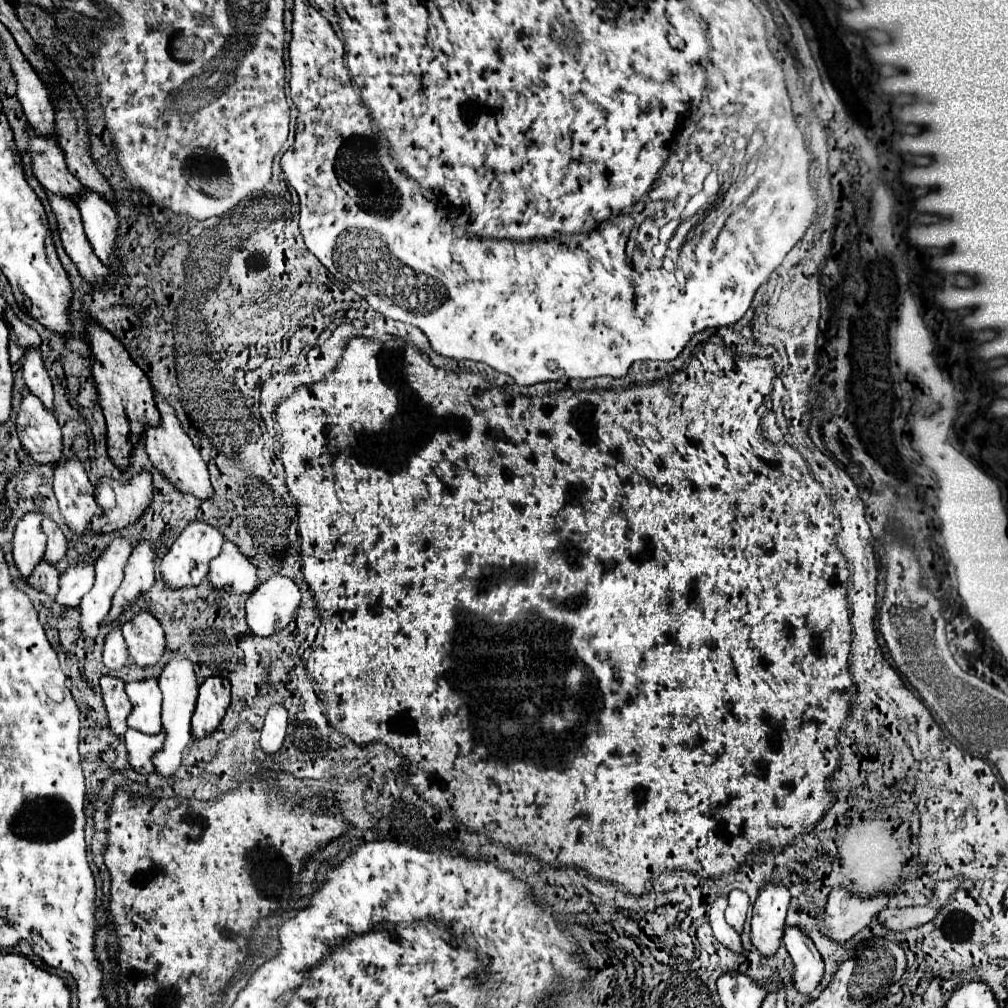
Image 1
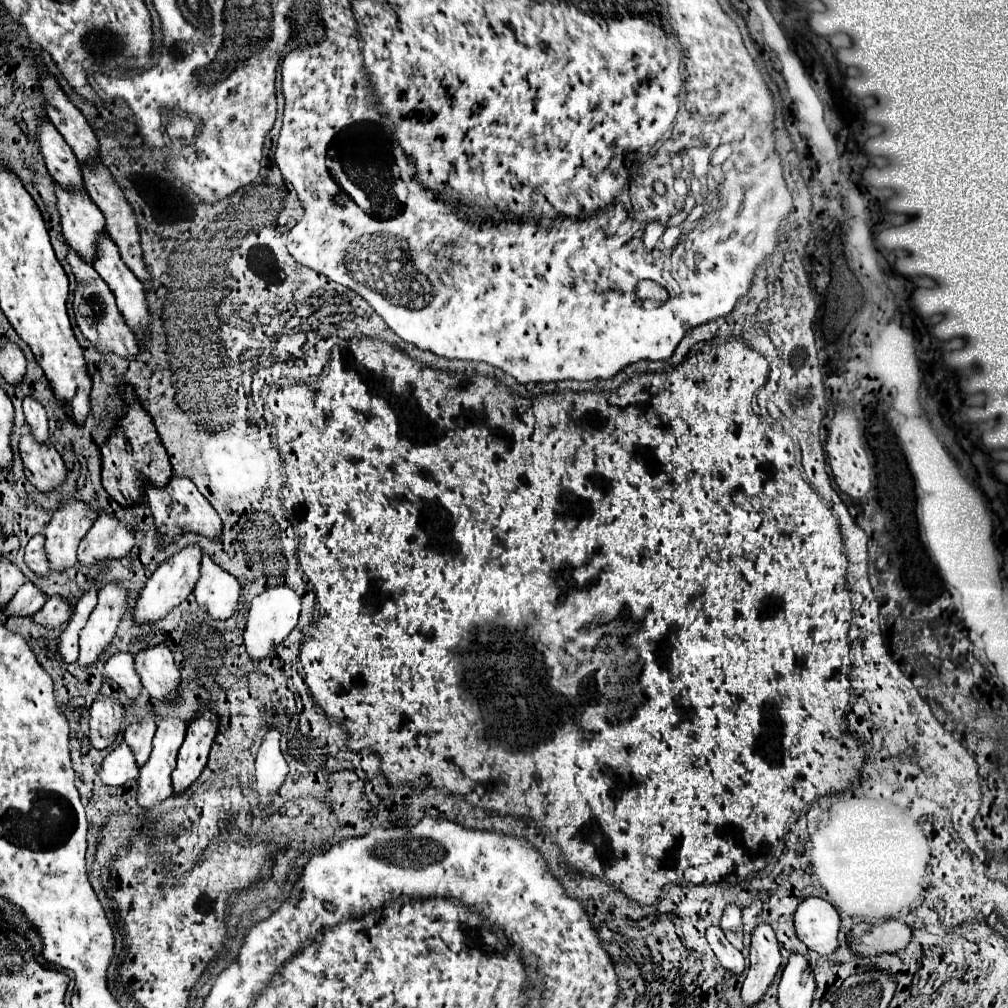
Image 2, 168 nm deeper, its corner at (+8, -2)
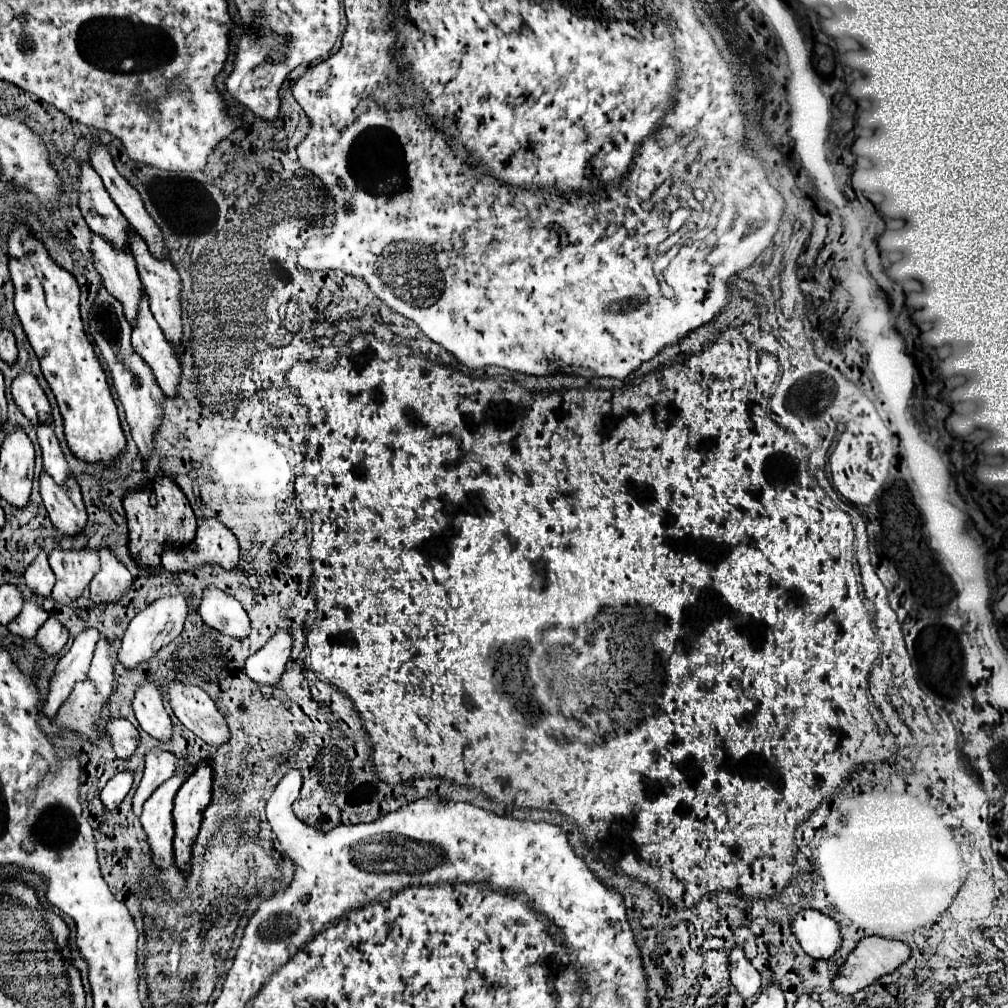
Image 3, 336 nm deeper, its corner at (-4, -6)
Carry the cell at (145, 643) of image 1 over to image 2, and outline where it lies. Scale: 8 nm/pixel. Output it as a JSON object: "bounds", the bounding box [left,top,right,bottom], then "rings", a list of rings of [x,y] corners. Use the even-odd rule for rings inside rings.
{"bounds":[134,644,180,700],"rings":[[[146,644],[134,658],[144,690],[156,700],[170,700],[180,682],[180,672],[170,648],[164,644]]]}

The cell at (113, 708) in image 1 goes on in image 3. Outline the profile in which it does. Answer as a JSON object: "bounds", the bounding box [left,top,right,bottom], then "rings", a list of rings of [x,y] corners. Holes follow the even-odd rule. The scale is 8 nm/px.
{"bounds":[108,718,140,760],"rings":[[[114,718],[114,720],[108,722],[108,732],[110,732],[110,738],[112,738],[112,746],[114,746],[116,756],[120,760],[132,758],[132,754],[136,752],[138,744],[140,744],[138,730],[128,720]]]}

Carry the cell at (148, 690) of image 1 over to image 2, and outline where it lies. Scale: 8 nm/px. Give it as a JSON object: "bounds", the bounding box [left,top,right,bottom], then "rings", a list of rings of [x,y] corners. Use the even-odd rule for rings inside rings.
{"bounds":[124,706,156,766],"rings":[[[148,706],[146,712],[138,720],[126,724],[126,728],[124,728],[124,740],[132,748],[138,766],[142,766],[148,760],[150,752],[152,752],[152,736],[154,736],[154,732],[156,732],[154,706]]]}

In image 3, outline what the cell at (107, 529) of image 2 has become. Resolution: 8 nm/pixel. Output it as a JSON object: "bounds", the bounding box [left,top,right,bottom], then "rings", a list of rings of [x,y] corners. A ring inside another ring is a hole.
{"bounds":[90,548,132,604],"rings":[[[104,548],[100,550],[100,572],[90,582],[90,600],[94,604],[116,604],[130,588],[132,576],[116,556]]]}

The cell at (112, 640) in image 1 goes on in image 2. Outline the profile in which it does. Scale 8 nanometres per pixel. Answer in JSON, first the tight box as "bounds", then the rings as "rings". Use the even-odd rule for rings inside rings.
{"bounds":[104,652,142,698],"rings":[[[130,652],[112,654],[104,664],[104,670],[106,670],[106,676],[114,680],[128,694],[128,698],[136,698],[142,692],[140,678],[134,670],[134,656]]]}

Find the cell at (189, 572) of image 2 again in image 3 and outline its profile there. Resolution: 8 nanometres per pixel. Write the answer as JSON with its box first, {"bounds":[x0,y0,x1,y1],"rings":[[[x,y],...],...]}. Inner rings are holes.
{"bounds":[118,594,188,670],"rings":[[[174,594],[174,596],[166,596],[162,600],[152,602],[146,610],[142,610],[138,616],[134,616],[134,620],[130,622],[128,630],[122,636],[122,646],[118,650],[118,662],[126,668],[126,670],[134,670],[140,662],[150,660],[162,646],[166,646],[168,642],[172,642],[174,638],[178,638],[182,634],[182,626],[188,614],[188,594]]]}

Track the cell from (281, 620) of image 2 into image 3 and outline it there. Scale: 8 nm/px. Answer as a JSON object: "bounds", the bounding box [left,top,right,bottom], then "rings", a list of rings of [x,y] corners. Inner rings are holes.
{"bounds":[244,630,292,686],"rings":[[[280,630],[262,650],[252,654],[244,662],[244,672],[256,684],[274,686],[280,682],[284,674],[290,650],[292,650],[292,634],[288,630]]]}

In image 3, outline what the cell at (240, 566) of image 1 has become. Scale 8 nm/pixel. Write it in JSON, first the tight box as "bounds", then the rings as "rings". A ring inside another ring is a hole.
{"bounds":[198,586,250,640],"rings":[[[214,586],[204,590],[198,612],[206,626],[216,628],[230,638],[244,640],[250,634],[250,620],[242,604]]]}

